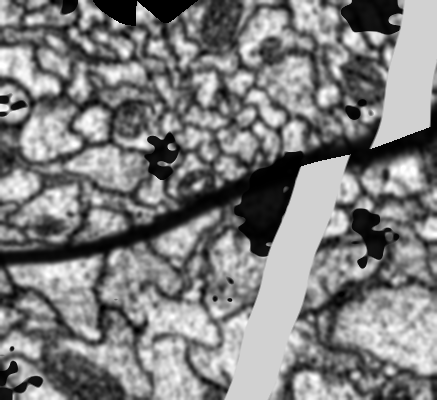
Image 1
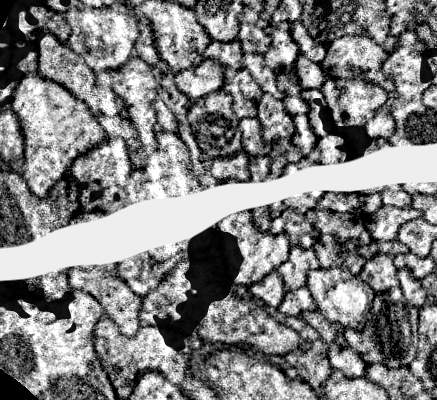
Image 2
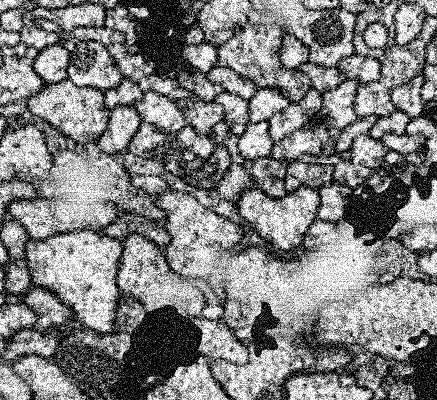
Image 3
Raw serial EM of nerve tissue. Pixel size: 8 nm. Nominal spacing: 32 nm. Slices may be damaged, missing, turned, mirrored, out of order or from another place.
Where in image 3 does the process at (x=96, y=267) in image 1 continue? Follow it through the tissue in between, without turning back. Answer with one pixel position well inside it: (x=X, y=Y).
(x=80, y=267)

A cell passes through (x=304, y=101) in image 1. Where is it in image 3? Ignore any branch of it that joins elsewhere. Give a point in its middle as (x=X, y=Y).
(x=253, y=51)

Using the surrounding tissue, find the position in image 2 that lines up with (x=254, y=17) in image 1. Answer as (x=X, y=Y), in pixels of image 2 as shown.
(x=358, y=39)

